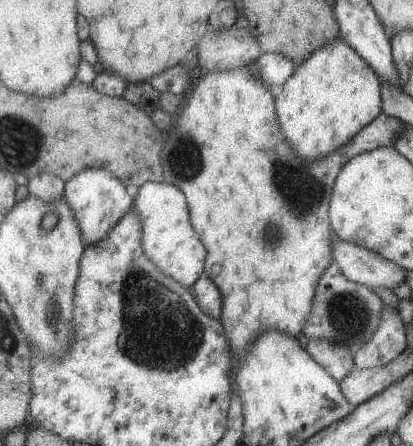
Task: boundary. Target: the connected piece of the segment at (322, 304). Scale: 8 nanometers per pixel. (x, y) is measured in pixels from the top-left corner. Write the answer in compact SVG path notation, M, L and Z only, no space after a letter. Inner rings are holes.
M332 261L319 279L310 315L302 331L308 339L324 338L332 343L346 346L355 353L359 347L373 338L374 331L380 325L384 305L379 295L376 295L371 288L347 280L337 263Z

